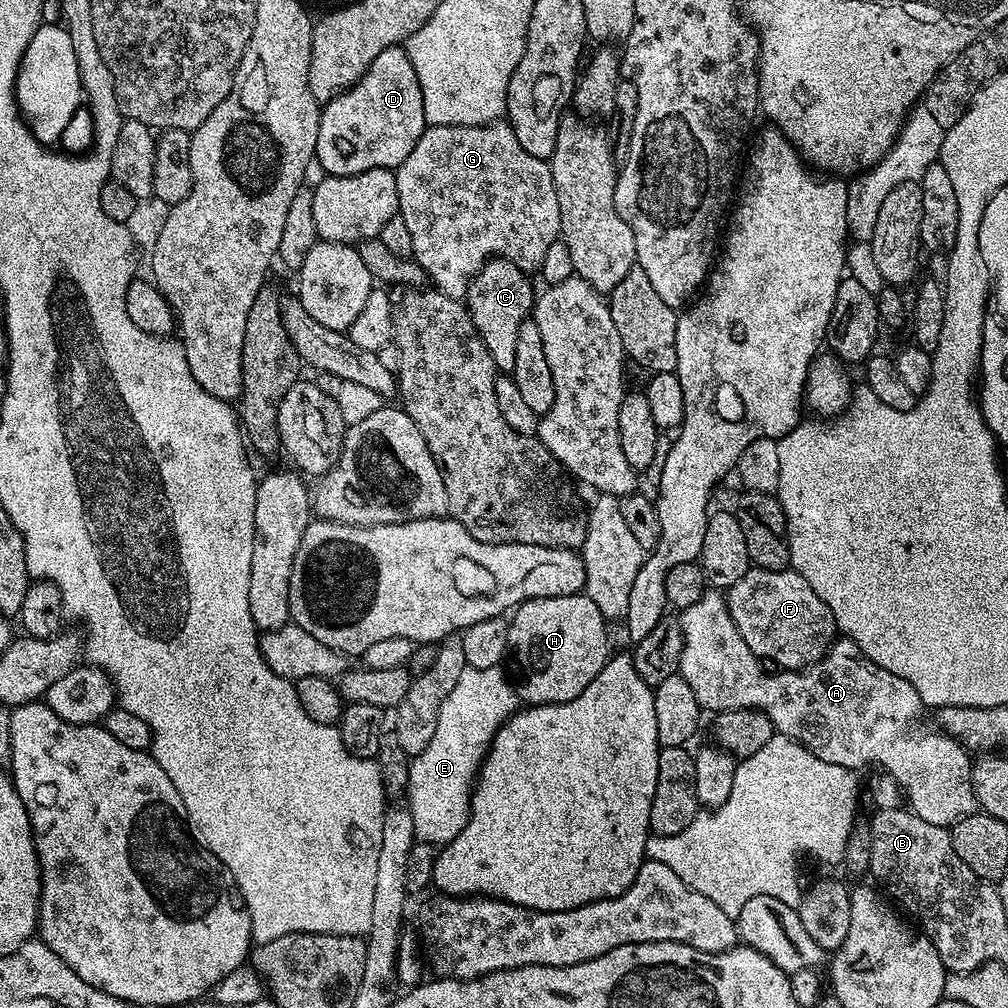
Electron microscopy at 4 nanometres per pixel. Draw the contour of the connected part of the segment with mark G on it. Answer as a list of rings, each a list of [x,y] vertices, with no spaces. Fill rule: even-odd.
[[[497,122],[481,126],[433,124],[425,127],[414,150],[395,169],[399,215],[410,230],[412,256],[422,266],[425,277],[437,292],[463,301],[470,282],[486,261],[499,258],[514,262],[522,271],[535,273],[550,242],[561,239],[558,194],[551,163],[526,154],[512,125]]]

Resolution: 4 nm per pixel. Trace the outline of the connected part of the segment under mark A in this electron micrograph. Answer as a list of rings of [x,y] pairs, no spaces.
[[[705,591],[694,606],[679,613],[678,619],[684,639],[679,675],[690,682],[690,690],[694,690],[694,698],[698,698],[701,709],[708,711],[709,708],[709,713],[715,714],[755,708],[770,718],[779,735],[797,740],[803,748],[809,748],[815,756],[822,758],[822,762],[853,770],[861,770],[867,764],[881,764],[884,767],[881,769],[896,779],[907,807],[922,818],[922,822],[951,829],[960,820],[977,815],[978,805],[972,785],[974,760],[969,749],[953,740],[947,732],[927,728],[920,717],[922,705],[914,686],[910,686],[906,678],[898,678],[898,674],[890,674],[890,670],[866,658],[853,640],[837,639],[826,656],[803,670],[776,670],[771,676],[760,657],[746,646],[746,638],[738,634],[728,601],[719,591]]]

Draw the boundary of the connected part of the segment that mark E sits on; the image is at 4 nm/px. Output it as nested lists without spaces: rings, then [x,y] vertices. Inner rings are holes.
[[[464,667],[454,690],[446,694],[442,710],[438,710],[438,726],[426,750],[411,757],[408,765],[406,807],[413,816],[419,843],[440,846],[458,838],[472,811],[472,790],[480,765],[498,730],[517,708],[516,689],[503,667]]]

